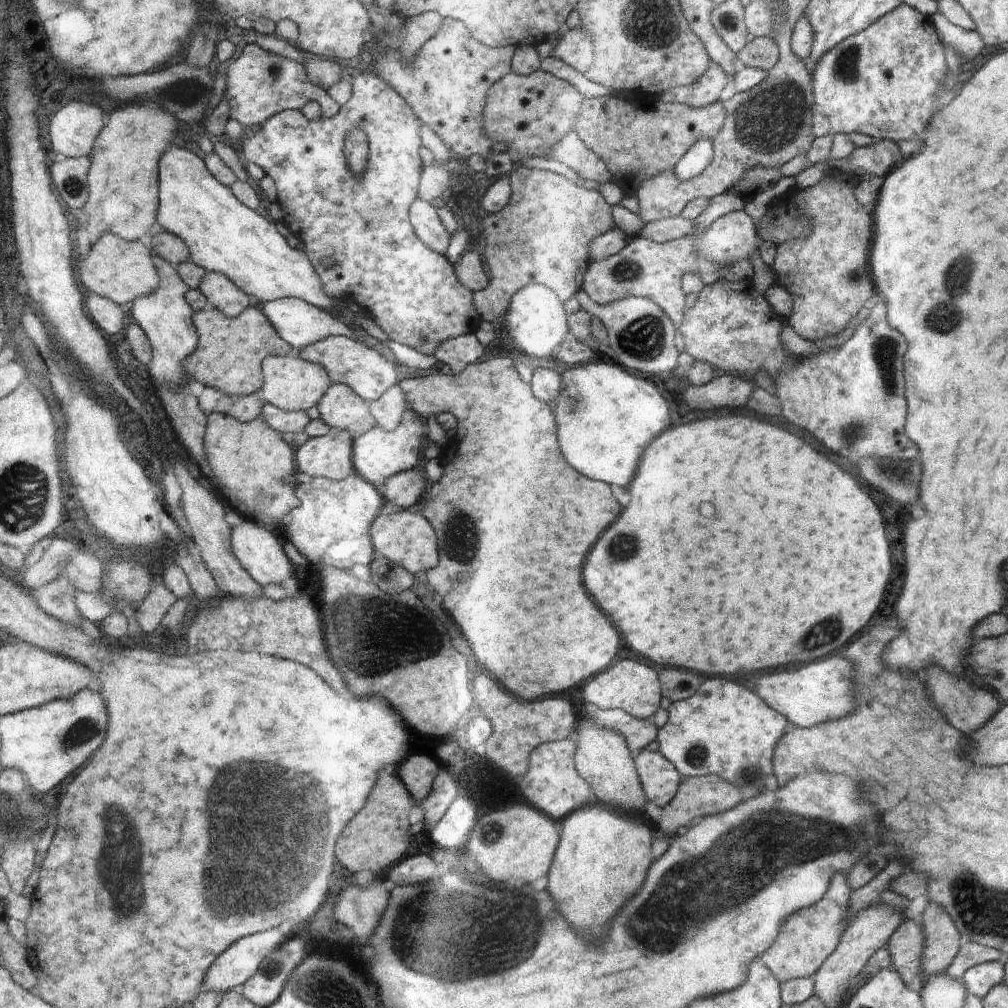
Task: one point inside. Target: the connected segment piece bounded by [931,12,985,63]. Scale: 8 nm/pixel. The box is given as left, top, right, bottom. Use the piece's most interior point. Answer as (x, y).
(967, 44)

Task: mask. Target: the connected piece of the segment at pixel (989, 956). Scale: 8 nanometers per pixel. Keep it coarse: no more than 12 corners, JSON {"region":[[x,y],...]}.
{"region":[[970,941],[946,970],[957,980],[974,966],[1006,957]]}

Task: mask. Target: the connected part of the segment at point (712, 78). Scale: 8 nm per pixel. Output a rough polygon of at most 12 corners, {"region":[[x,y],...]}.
{"region":[[715,63],[694,84],[656,100],[701,108],[719,100],[731,77]]}

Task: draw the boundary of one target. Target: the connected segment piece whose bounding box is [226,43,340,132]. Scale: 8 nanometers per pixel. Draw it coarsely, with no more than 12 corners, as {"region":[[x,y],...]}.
{"region":[[243,47],[226,94],[246,132],[316,102],[320,119],[340,106],[310,83],[305,66]]}

